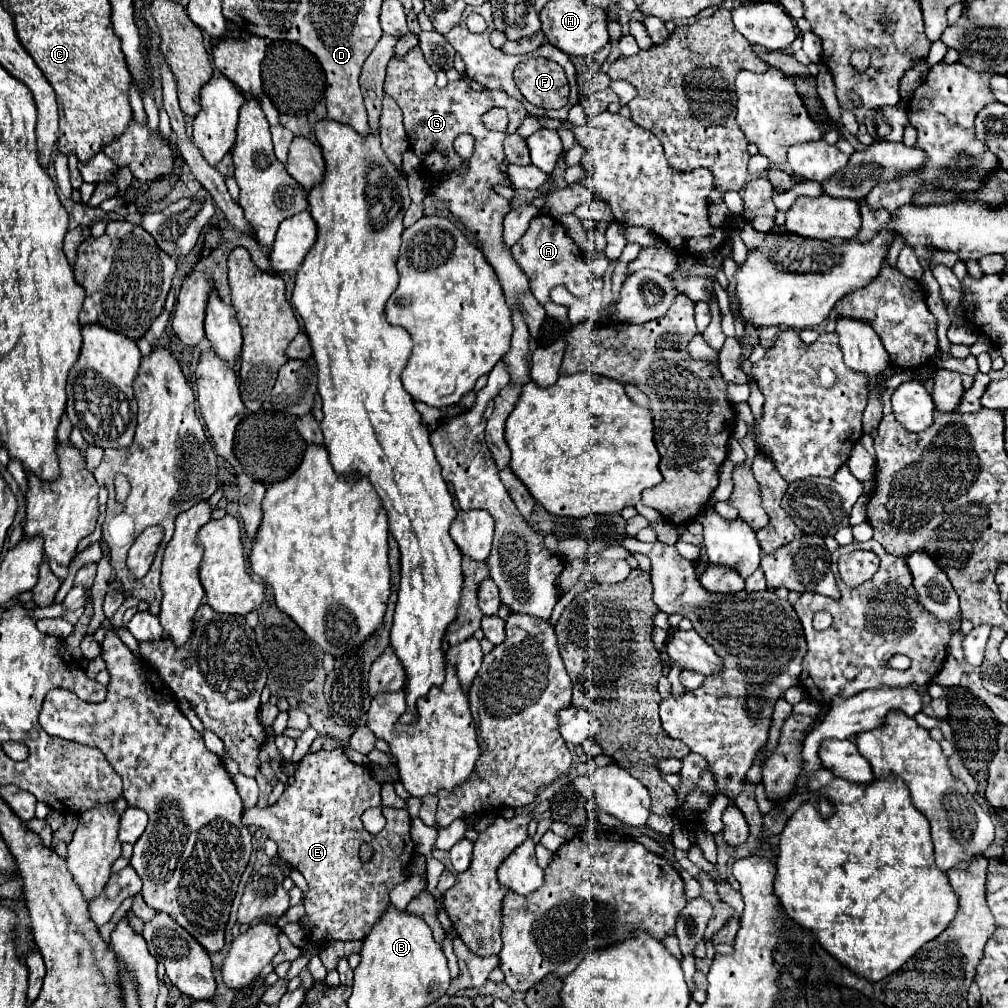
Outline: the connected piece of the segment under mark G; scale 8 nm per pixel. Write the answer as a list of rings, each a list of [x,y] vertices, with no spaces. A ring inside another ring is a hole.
[[[419,47],[409,49],[403,57],[397,57],[397,55],[391,57],[391,61],[387,65],[387,77],[385,77],[385,93],[389,97],[393,97],[395,103],[403,111],[403,125],[407,131],[409,147],[421,159],[423,167],[431,173],[431,181],[435,185],[433,195],[447,209],[451,209],[453,217],[459,219],[463,223],[463,227],[477,239],[487,263],[495,269],[495,273],[499,277],[505,301],[513,313],[513,327],[515,327],[511,347],[501,361],[507,365],[511,385],[525,385],[527,381],[531,381],[529,363],[527,363],[529,331],[527,331],[527,323],[523,319],[521,307],[519,307],[521,305],[519,299],[523,293],[531,291],[531,285],[529,285],[529,277],[515,263],[515,259],[511,255],[511,247],[507,247],[503,241],[503,219],[511,211],[511,201],[505,199],[503,195],[499,195],[493,187],[511,185],[509,177],[499,171],[499,165],[505,159],[503,137],[507,137],[507,133],[517,131],[517,127],[525,119],[527,111],[517,99],[509,97],[503,91],[473,91],[463,77],[449,83],[445,89],[437,89],[435,71],[425,63],[423,51]],[[491,107],[507,109],[507,113],[509,113],[507,131],[497,133],[497,131],[489,131],[483,125],[481,115],[485,111],[489,111]],[[461,133],[469,133],[477,141],[475,151],[473,151],[471,159],[467,161],[465,171],[461,171],[463,161],[459,159],[459,155],[453,149],[453,141]]]

